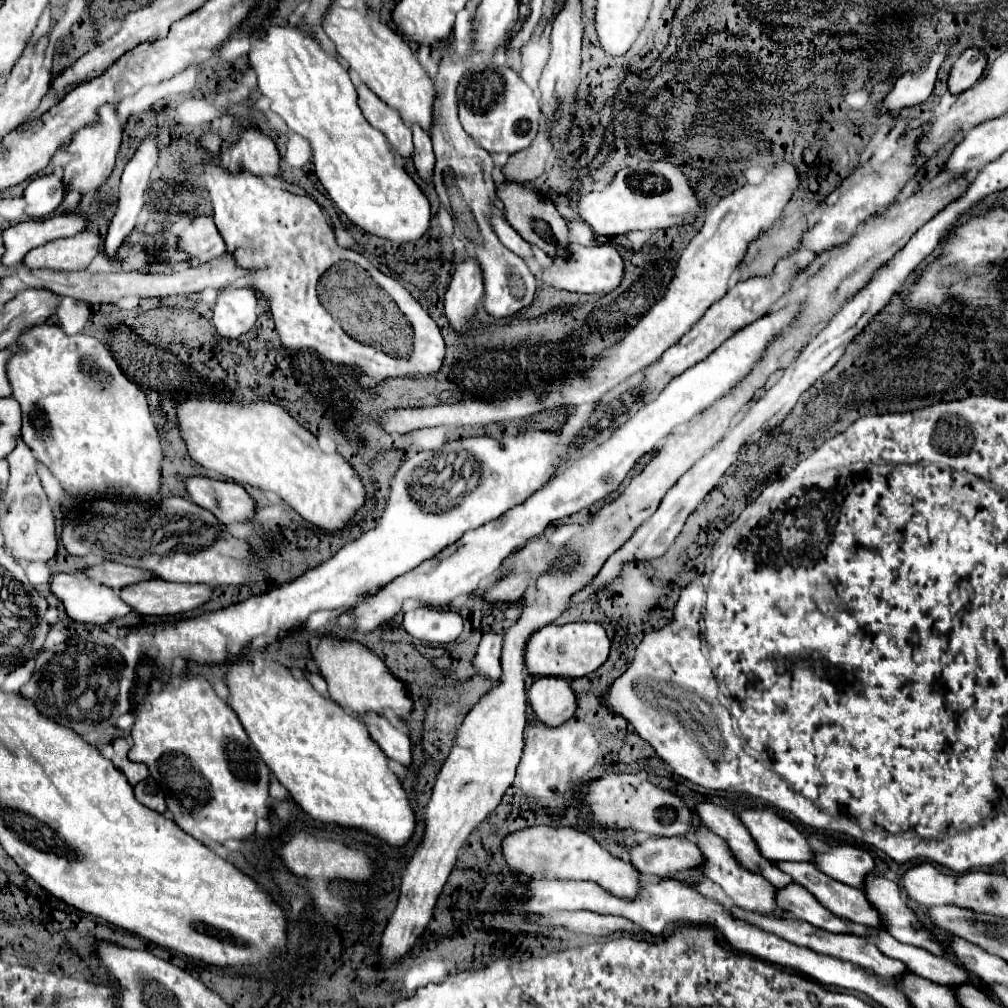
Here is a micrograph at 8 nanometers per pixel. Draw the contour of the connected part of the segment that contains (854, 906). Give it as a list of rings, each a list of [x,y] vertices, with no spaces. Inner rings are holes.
[[[776,861],[774,865],[776,865],[780,871],[788,873],[790,877],[794,877],[794,883],[800,883],[804,889],[808,889],[808,891],[810,891],[824,907],[828,907],[834,915],[844,917],[844,919],[850,919],[850,921],[860,923],[860,925],[874,925],[874,927],[880,927],[880,917],[878,917],[876,909],[868,903],[866,895],[864,895],[860,889],[852,889],[850,885],[844,885],[844,883],[840,883],[840,881],[836,881],[836,879],[824,875],[824,873],[818,871],[812,863],[790,863],[790,861],[780,863],[780,861]]]

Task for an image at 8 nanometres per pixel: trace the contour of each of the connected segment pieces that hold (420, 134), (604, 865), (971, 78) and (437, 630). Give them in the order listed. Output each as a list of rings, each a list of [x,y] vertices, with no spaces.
[[[412,125],[412,131],[414,131],[414,165],[416,165],[416,171],[420,175],[420,179],[424,183],[430,183],[432,181],[432,175],[434,175],[434,151],[432,151],[432,141],[428,137],[428,133],[424,133],[418,125]]]
[[[526,827],[514,833],[508,833],[502,839],[502,855],[510,869],[518,875],[536,875],[556,877],[564,881],[592,881],[606,889],[608,893],[616,893],[616,897],[634,897],[640,893],[640,873],[618,857],[612,857],[606,849],[598,845],[594,837],[582,833],[574,827]]]
[[[966,49],[950,69],[948,77],[948,91],[952,95],[960,95],[970,89],[980,77],[986,67],[986,55],[978,49]]]
[[[414,609],[404,613],[404,629],[428,643],[450,643],[462,633],[462,617],[452,609]]]

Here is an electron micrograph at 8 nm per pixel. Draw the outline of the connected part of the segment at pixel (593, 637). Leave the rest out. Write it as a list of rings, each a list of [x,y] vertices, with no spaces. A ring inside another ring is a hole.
[[[568,623],[562,627],[546,625],[532,633],[532,639],[528,639],[524,647],[524,663],[530,675],[542,677],[542,675],[554,675],[564,679],[584,677],[592,671],[596,671],[610,653],[610,639],[602,625],[598,623]]]

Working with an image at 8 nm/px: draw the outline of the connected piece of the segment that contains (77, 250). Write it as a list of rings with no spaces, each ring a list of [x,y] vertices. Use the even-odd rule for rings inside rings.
[[[84,231],[28,251],[22,263],[28,269],[56,269],[64,273],[84,271],[100,251],[100,241],[100,235]]]

